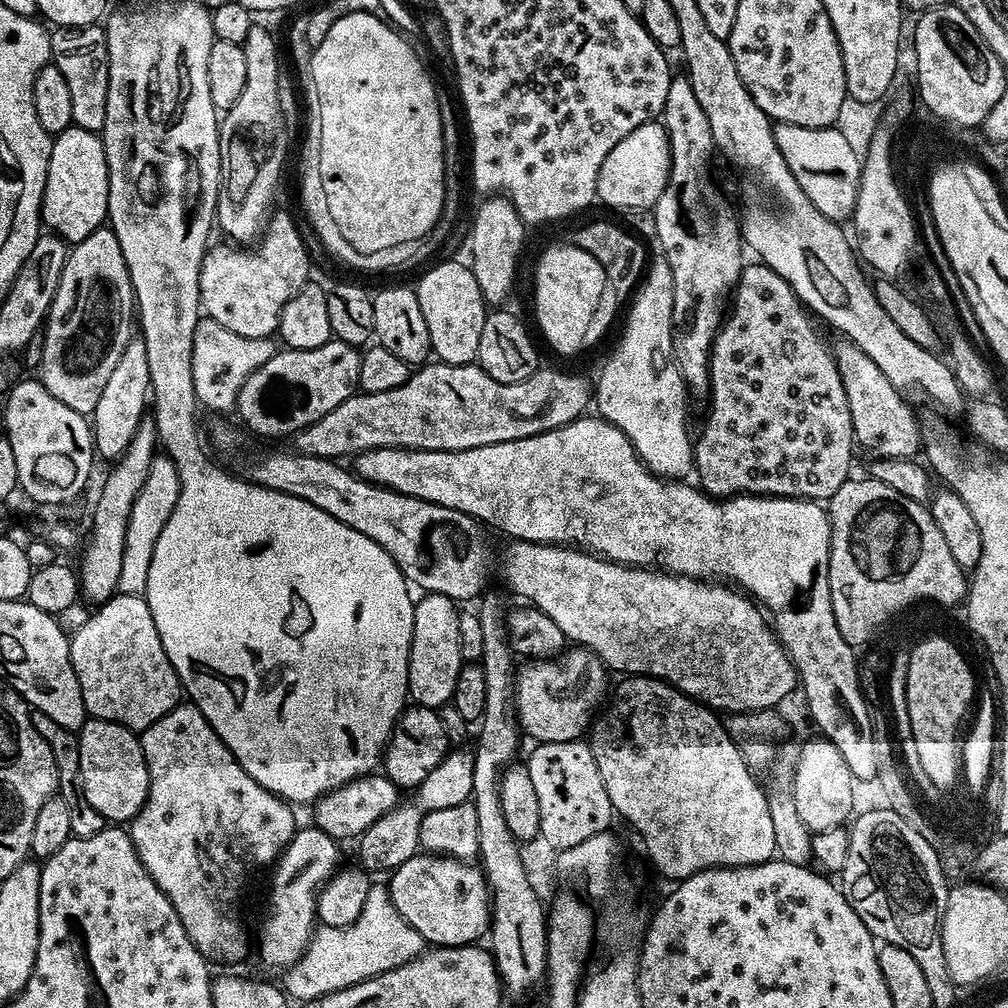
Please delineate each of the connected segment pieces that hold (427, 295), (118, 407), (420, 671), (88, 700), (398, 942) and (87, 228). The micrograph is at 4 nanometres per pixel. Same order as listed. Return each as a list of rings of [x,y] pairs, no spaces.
[[[448,258],[443,261],[445,264],[434,265],[414,284],[414,291],[418,306],[422,306],[422,318],[426,318],[426,330],[430,330],[435,359],[446,364],[471,364],[476,360],[478,342],[482,339],[486,305],[471,267],[458,261]]]
[[[134,336],[128,341],[126,349],[114,366],[113,373],[104,385],[102,395],[98,398],[95,410],[90,416],[93,447],[99,457],[101,455],[110,458],[109,460],[119,459],[129,445],[130,438],[137,432],[141,418],[146,414],[150,391],[149,362],[146,357],[145,342],[143,337]]]
[[[437,592],[421,595],[415,601],[414,634],[408,659],[408,695],[413,705],[440,710],[451,705],[454,682],[466,661],[462,658],[462,642],[458,642],[458,618],[461,609],[457,601]]]
[[[117,594],[109,598],[105,604],[99,605],[93,612],[96,613],[76,633],[73,631],[70,636],[72,665],[74,666],[74,674],[78,678],[78,686],[82,686],[82,702],[84,703],[85,713],[89,717],[98,720],[118,722],[122,726],[126,726],[139,734],[154,722],[158,722],[158,718],[165,716],[170,709],[175,708],[177,704],[181,703],[182,689],[180,679],[176,676],[174,666],[170,666],[170,658],[166,658],[166,650],[162,650],[162,638],[158,638],[158,626],[154,626],[154,614],[150,614],[150,606],[144,596],[122,596]]]
[[[373,883],[370,894],[366,894],[366,906],[362,914],[345,928],[315,929],[313,938],[300,961],[294,965],[300,977],[292,988],[300,998],[322,996],[326,992],[336,992],[347,984],[357,984],[359,980],[369,980],[371,976],[394,970],[425,951],[426,942],[394,906],[387,887],[383,883]]]
[[[75,126],[55,133],[40,203],[43,227],[49,233],[61,236],[69,246],[82,242],[82,238],[90,238],[94,230],[105,227],[109,194],[110,178],[103,139],[95,132]]]

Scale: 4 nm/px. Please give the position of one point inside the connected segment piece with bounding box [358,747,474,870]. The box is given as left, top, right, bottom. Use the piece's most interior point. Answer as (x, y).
(395, 838)

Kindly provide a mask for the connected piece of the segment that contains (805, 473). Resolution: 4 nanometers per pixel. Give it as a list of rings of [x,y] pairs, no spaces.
[[[763,262],[745,263],[740,280],[736,283],[734,289],[734,295],[730,300],[730,311],[725,315],[719,332],[716,333],[714,342],[712,343],[712,390],[710,393],[710,403],[707,405],[708,417],[704,420],[704,429],[700,432],[700,437],[697,435],[694,440],[694,464],[698,469],[698,476],[700,472],[700,481],[698,481],[699,487],[703,491],[707,492],[709,496],[713,498],[727,498],[730,496],[747,496],[749,494],[754,496],[798,496],[802,500],[815,500],[817,502],[827,502],[832,499],[832,496],[838,490],[838,486],[842,486],[846,481],[850,479],[850,473],[848,472],[852,468],[852,448],[854,449],[854,437],[852,434],[852,419],[850,418],[850,406],[846,402],[846,390],[842,386],[842,374],[838,372],[838,366],[836,365],[836,358],[833,349],[828,348],[826,341],[820,337],[820,332],[816,329],[817,321],[813,319],[804,303],[796,296],[790,285],[786,282],[786,278],[779,276],[774,269],[768,267]]]

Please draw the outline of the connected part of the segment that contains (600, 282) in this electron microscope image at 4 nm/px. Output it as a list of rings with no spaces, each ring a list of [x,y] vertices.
[[[575,242],[568,244],[552,244],[536,260],[536,324],[544,335],[544,340],[560,356],[572,356],[584,344],[588,331],[592,328],[592,320],[597,319],[598,298],[602,298],[602,290],[606,286],[606,274],[594,258],[586,250],[582,250]]]

